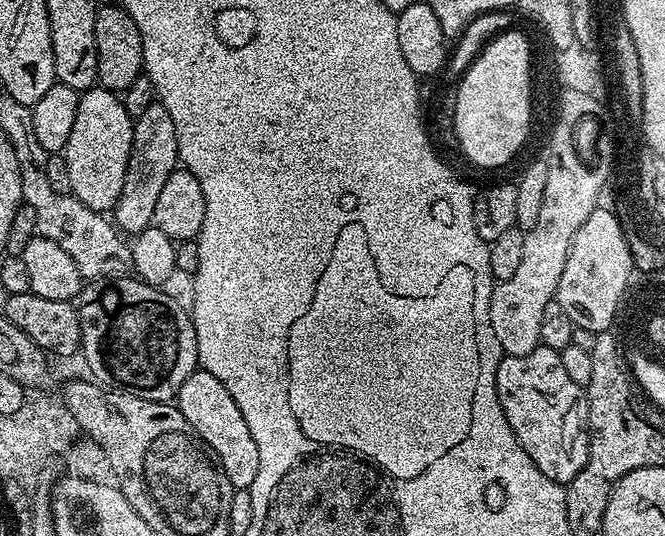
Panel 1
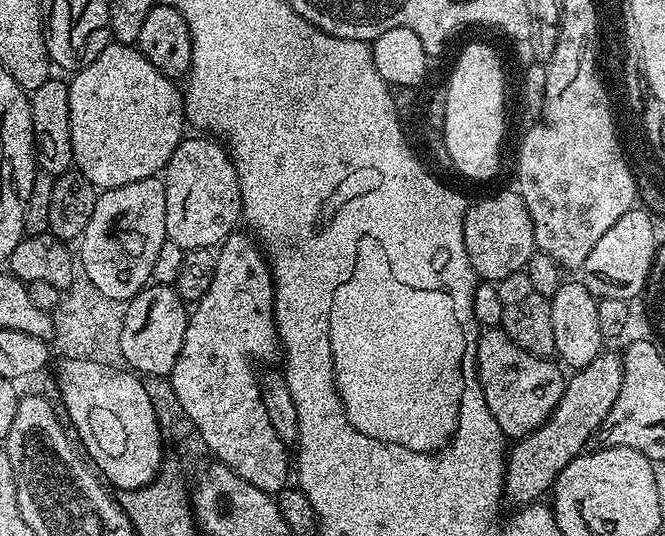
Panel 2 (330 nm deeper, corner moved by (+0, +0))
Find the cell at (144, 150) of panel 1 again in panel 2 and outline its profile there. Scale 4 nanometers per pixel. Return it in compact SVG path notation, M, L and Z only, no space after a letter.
M159 175L142 178L138 182L126 182L126 186L103 189L96 197L94 214L86 222L86 230L79 236L78 264L83 279L91 282L106 298L127 302L147 288L152 280L154 258L162 250L166 239L166 190Z

